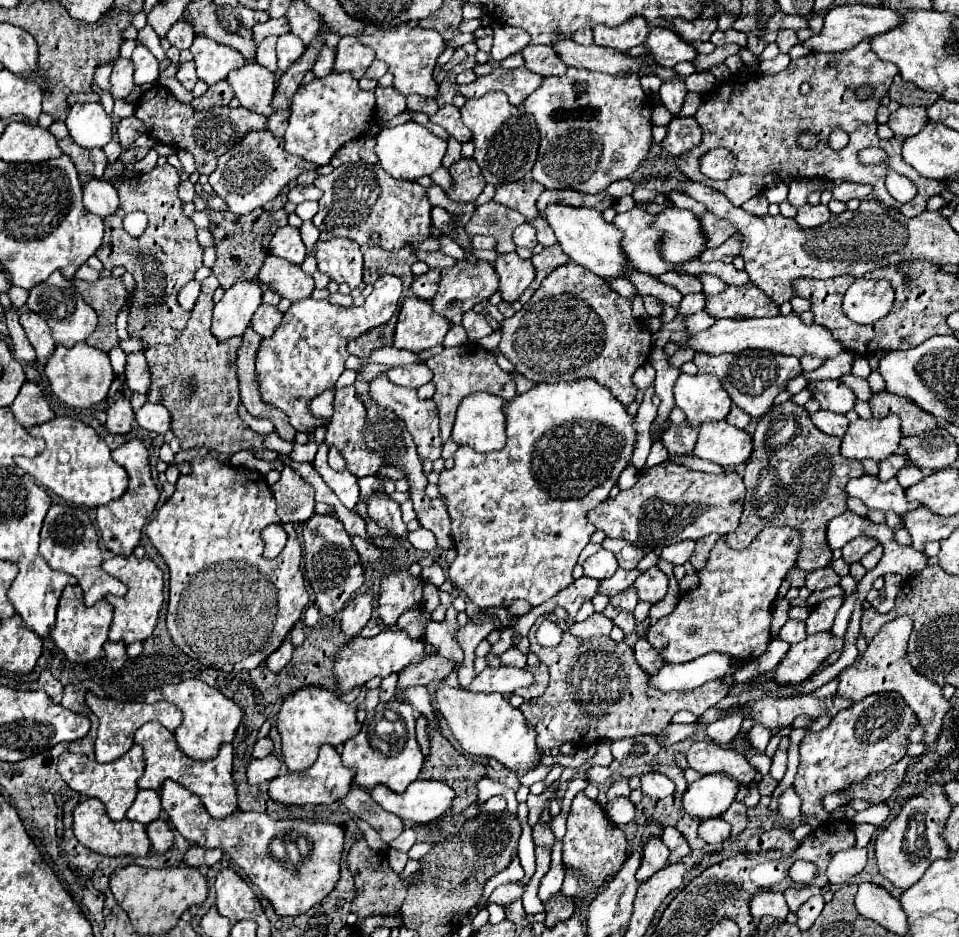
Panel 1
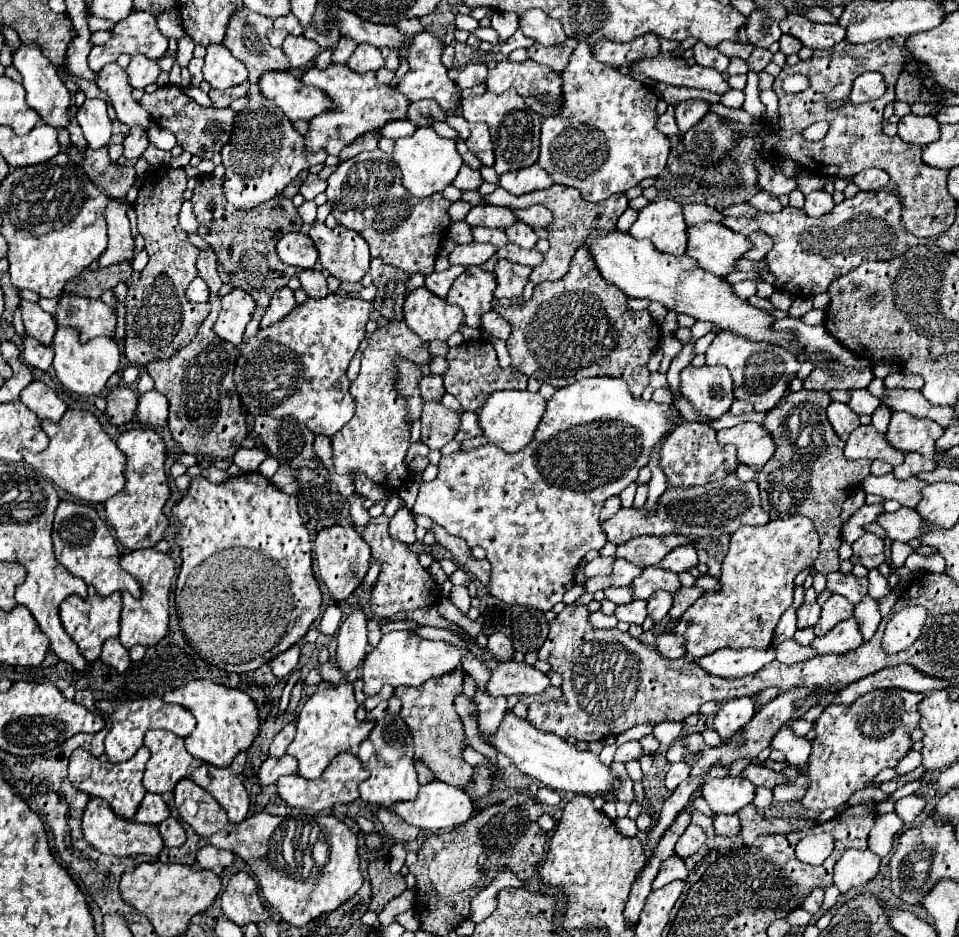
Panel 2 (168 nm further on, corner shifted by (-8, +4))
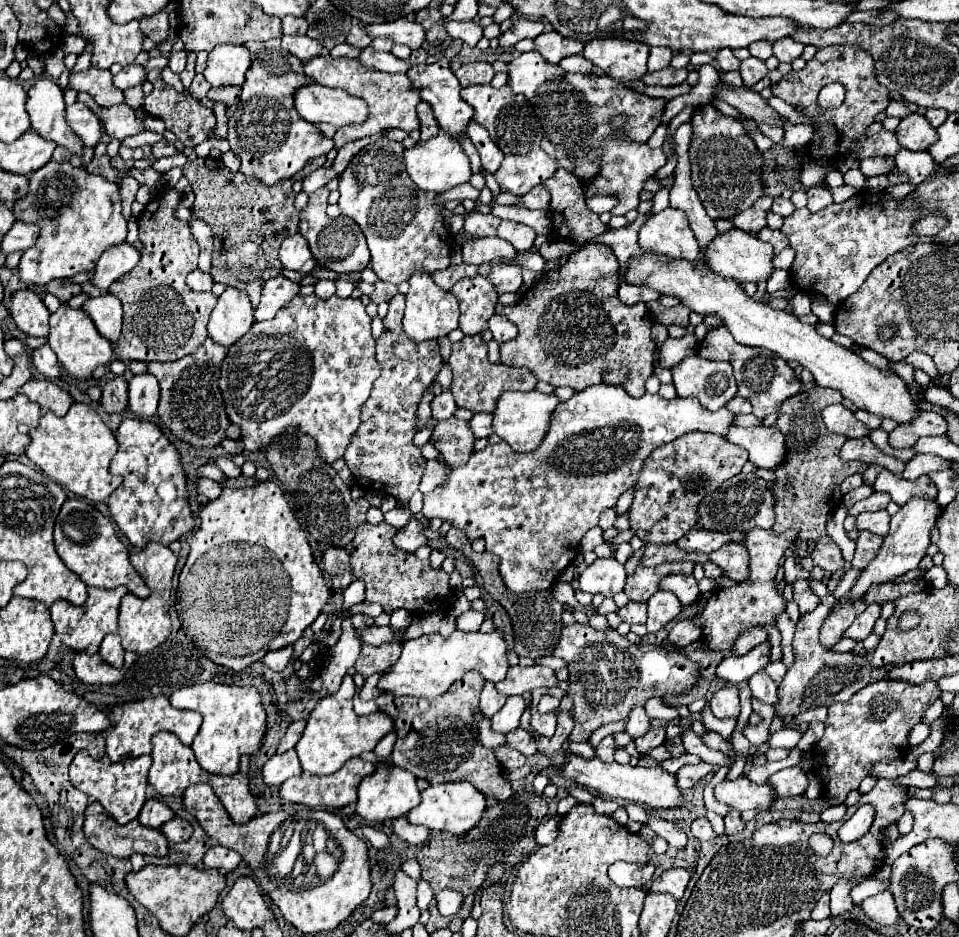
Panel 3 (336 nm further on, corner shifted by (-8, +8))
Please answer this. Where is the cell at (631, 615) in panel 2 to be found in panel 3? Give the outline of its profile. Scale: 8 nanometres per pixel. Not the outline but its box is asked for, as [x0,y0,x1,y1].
[617,602,647,624]

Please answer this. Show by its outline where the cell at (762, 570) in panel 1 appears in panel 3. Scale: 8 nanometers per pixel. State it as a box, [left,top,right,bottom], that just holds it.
[701,530,797,654]

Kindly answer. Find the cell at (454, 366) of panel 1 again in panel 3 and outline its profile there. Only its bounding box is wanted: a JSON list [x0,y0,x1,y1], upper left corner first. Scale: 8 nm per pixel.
[449,336,537,412]

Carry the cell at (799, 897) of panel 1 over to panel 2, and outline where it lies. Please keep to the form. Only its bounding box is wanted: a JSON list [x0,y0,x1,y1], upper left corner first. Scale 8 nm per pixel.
[803,888,823,914]

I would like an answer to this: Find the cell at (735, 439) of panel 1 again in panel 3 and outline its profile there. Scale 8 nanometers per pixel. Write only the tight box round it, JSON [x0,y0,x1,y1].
[727,426,787,470]

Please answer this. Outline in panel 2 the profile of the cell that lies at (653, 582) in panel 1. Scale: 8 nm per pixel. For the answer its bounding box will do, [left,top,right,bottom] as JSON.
[647,590,673,622]

